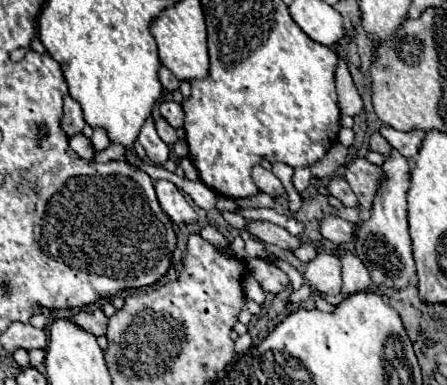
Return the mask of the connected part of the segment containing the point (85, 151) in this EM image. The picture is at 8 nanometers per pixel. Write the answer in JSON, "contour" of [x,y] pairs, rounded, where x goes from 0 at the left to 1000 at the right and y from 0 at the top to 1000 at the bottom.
{"contour":[[[186,345],[159,356],[159,361],[154,361],[154,377],[159,377],[159,387],[163,387],[177,408],[186,408],[186,413],[195,413],[195,418],[208,418],[208,408],[217,403],[217,392],[208,387],[204,361],[190,356]]]}

